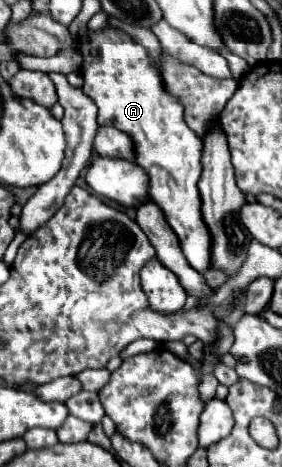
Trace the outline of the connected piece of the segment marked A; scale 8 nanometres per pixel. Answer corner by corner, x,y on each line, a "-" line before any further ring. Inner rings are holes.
103,28
89,32
87,42
81,44
77,52
83,56
83,92
97,104
99,124
115,126
131,136
135,144
135,164
149,176
149,196
159,204
177,234
189,266
197,272
209,270
211,236
201,218
201,196
197,190
201,176
201,140
185,124
181,102
167,92
147,48
131,40
123,30
-
129,56
133,56
133,62
127,62

